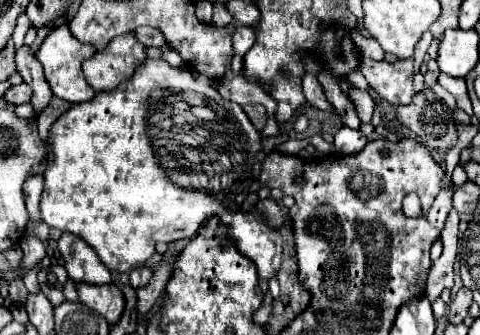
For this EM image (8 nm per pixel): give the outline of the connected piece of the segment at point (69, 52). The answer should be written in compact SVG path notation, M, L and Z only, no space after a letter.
M53 28L47 38L43 40L39 52L37 52L37 60L43 64L45 68L45 76L47 82L53 90L55 96L59 96L61 100L67 100L71 104L77 102L89 102L95 96L95 90L89 86L89 82L83 76L83 68L81 64L91 58L95 54L95 48L91 44L81 44L77 42L77 38L73 38L73 34L69 32L69 28Z

